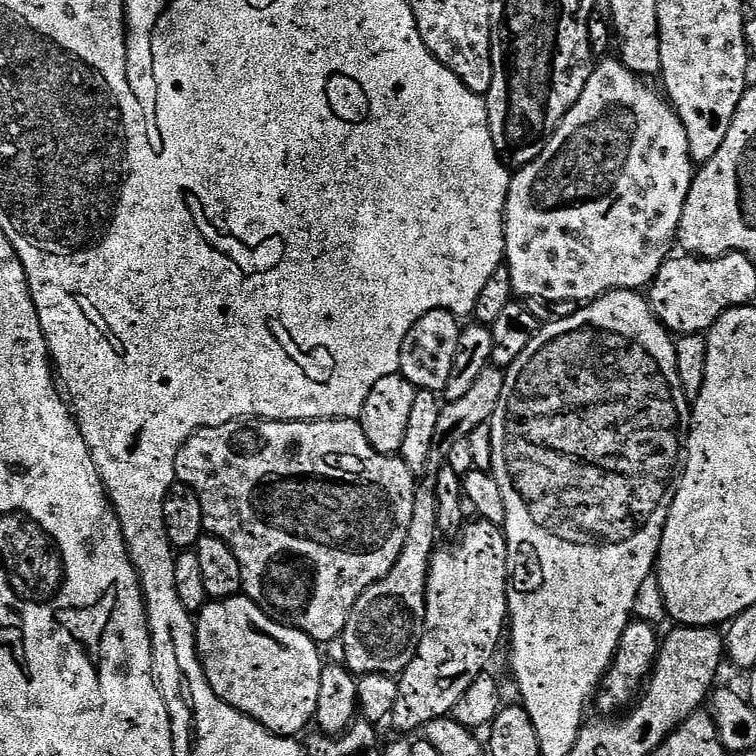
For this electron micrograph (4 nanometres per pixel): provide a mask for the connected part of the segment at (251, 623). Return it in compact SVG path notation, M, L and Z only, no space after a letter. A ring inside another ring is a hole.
M241 594L241 595L238 595L238 596L231 596L231 597L230 597L230 599L228 599L228 600L218 600L218 601L215 601L215 602L208 602L208 603L205 603L205 605L204 605L204 607L203 607L203 608L201 608L201 609L200 609L200 611L199 611L199 612L197 612L197 613L195 613L195 616L194 616L194 619L195 619L195 621L196 621L196 655L197 655L197 656L199 656L199 657L200 657L200 669L201 669L201 670L203 670L203 671L204 671L204 676L205 676L205 677L206 677L206 678L207 678L207 679L208 679L208 684L209 684L209 685L210 685L210 686L211 686L211 688L212 688L212 689L213 689L213 690L214 690L214 694L215 694L215 695L216 695L216 697L217 697L217 698L218 698L218 699L220 699L220 700L224 700L224 701L225 701L225 702L226 702L226 703L228 703L228 707L229 707L229 709L232 709L232 710L235 710L235 711L236 711L236 708L237 708L237 710L238 710L238 711L240 711L240 712L241 712L241 714L242 714L242 715L244 715L244 716L249 716L249 718L250 718L250 719L252 719L252 720L257 720L257 722L258 722L258 723L260 723L260 724L261 724L261 726L262 726L262 727L261 727L261 729L264 729L264 730L267 730L267 731L269 731L269 732L275 732L275 733L276 733L276 735L277 735L277 736L290 736L290 737L293 737L293 738L296 738L296 737L299 737L299 735L298 735L298 734L299 734L299 732L300 732L300 731L302 731L302 730L303 730L303 728L304 728L304 724L303 724L303 722L302 722L302 721L300 721L300 719L302 719L302 718L303 718L303 716L304 716L304 712L305 712L305 714L306 714L306 715L308 715L308 718L312 718L312 717L315 717L315 715L316 715L316 699L317 699L317 698L318 698L318 682L319 682L319 681L320 681L320 679L321 679L321 678L322 678L322 670L323 670L323 669L324 669L324 665L325 665L325 661L324 661L324 660L323 660L323 659L321 659L321 660L320 660L320 652L321 652L321 649L320 649L320 648L319 648L319 647L318 647L318 645L317 645L317 643L316 643L316 641L315 641L315 640L312 640L312 639L311 639L311 638L310 638L310 637L308 637L308 635L307 635L307 634L306 634L306 633L305 633L305 632L303 632L303 631L302 631L302 630L298 630L298 629L297 629L297 628L291 628L291 627L290 627L290 626L289 626L289 625L288 625L288 624L279 624L279 623L278 623L278 622L277 622L277 620L273 620L273 619L272 619L272 617L271 617L271 616L268 616L268 615L267 615L267 614L265 614L265 612L263 612L263 611L262 611L262 609L260 609L260 607L259 607L259 606L257 606L257 605L256 605L256 604L255 604L255 603L254 603L254 602L253 602L253 601L252 601L252 600L250 600L250 599L248 599L248 597L247 597L247 596L245 596L245 595L243 595L243 594ZM295 676L297 676L297 678L298 678L298 679L300 679L300 680L301 680L301 682L302 682L302 683L304 683L304 712L303 712L303 710L302 710L302 709L300 709L300 700L299 700L299 698L298 698L298 697L296 697L296 696L295 696L295 694L294 694L294 693L292 693L292 688L291 688L291 686L290 686L290 685L288 685L288 683L290 683L290 682L291 682L291 680L292 680L292 679L294 679L294 678L295 678Z

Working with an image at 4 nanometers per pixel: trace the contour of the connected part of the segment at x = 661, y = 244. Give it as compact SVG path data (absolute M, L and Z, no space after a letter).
M612 58L612 60L604 60L593 67L592 73L590 74L590 82L586 82L586 90L582 90L582 98L578 98L578 102L574 102L574 106L566 114L566 118L562 118L562 122L556 127L556 132L551 138L546 142L546 146L542 150L542 154L538 154L538 158L534 158L534 162L530 162L525 168L519 169L511 177L508 186L508 197L506 198L506 206L504 207L504 264L506 265L506 272L508 268L508 284L512 287L513 297L519 298L524 302L532 302L528 300L541 300L544 304L572 304L568 306L580 306L585 302L591 302L599 298L599 296L605 296L608 292L618 292L621 290L644 290L651 285L652 279L658 274L658 270L663 266L665 260L669 259L670 251L668 252L668 247L673 247L676 231L678 230L678 222L682 218L682 206L684 205L684 196L678 194L672 200L672 192L668 188L656 189L656 184L651 180L650 177L644 173L644 168L689 168L693 167L692 159L688 153L687 143L679 142L680 144L660 144L660 139L663 138L664 132L660 129L660 124L656 121L656 116L669 115L670 108L663 99L660 100L647 88L645 81L641 77L637 76L635 72L629 71L628 68L624 67L620 63L619 59Z

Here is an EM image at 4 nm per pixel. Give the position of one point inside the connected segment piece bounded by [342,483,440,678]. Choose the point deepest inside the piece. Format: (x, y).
(383, 629)

